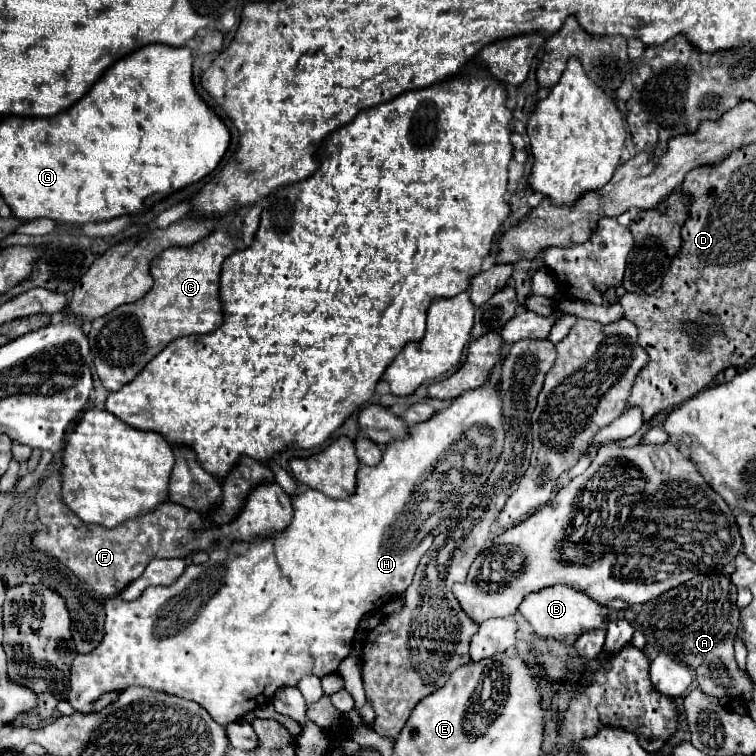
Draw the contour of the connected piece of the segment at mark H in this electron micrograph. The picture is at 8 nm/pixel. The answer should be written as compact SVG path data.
M490 379L486 381L486 385L466 391L460 395L460 399L456 399L450 407L438 411L432 419L412 425L410 427L410 435L404 441L394 441L386 445L386 451L382 453L382 461L374 467L362 465L358 469L358 485L356 485L356 493L338 501L338 499L330 499L318 491L308 489L306 493L300 493L292 499L292 507L294 507L294 519L290 523L290 527L286 531L282 531L280 535L274 535L272 539L256 539L252 543L230 543L228 549L226 547L214 547L210 551L210 559L204 565L190 565L186 567L186 571L182 573L182 577L170 585L170 587L148 587L142 597L134 599L134 601L126 601L122 597L114 597L104 601L104 611L106 611L106 635L100 641L100 645L90 651L90 653L82 655L77 654L72 661L72 669L70 669L70 683L72 689L68 693L68 703L78 711L78 713L92 713L92 705L110 691L124 691L132 685L140 685L140 687L148 687L152 691L160 691L166 695L174 695L174 697L182 697L188 701L198 703L202 709L208 711L208 715L220 723L220 725L228 725L234 721L240 721L248 711L254 711L258 705L270 701L276 693L276 689L280 687L294 687L298 685L300 677L304 675L316 675L316 677L324 677L328 673L334 673L338 669L338 665L350 655L352 651L352 641L358 629L360 619L374 611L380 609L384 603L388 603L388 599L396 599L400 595L404 595L404 591L408 589L408 585L414 579L416 573L416 565L422 559L422 555L430 549L434 537L438 533L442 533L464 509L466 505L478 495L478 491L482 489L482 485L486 483L490 471L496 465L498 455L502 453L502 445L504 445L504 425L502 425L502 401L500 401L500 393L498 393L498 385L494 385Z

